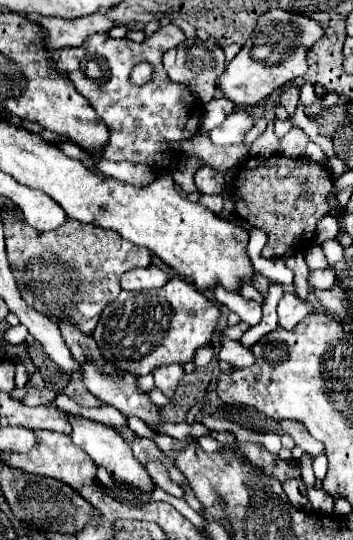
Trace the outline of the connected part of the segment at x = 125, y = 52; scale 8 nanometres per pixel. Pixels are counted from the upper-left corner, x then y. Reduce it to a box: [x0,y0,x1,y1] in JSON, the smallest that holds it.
[57,25,201,173]

